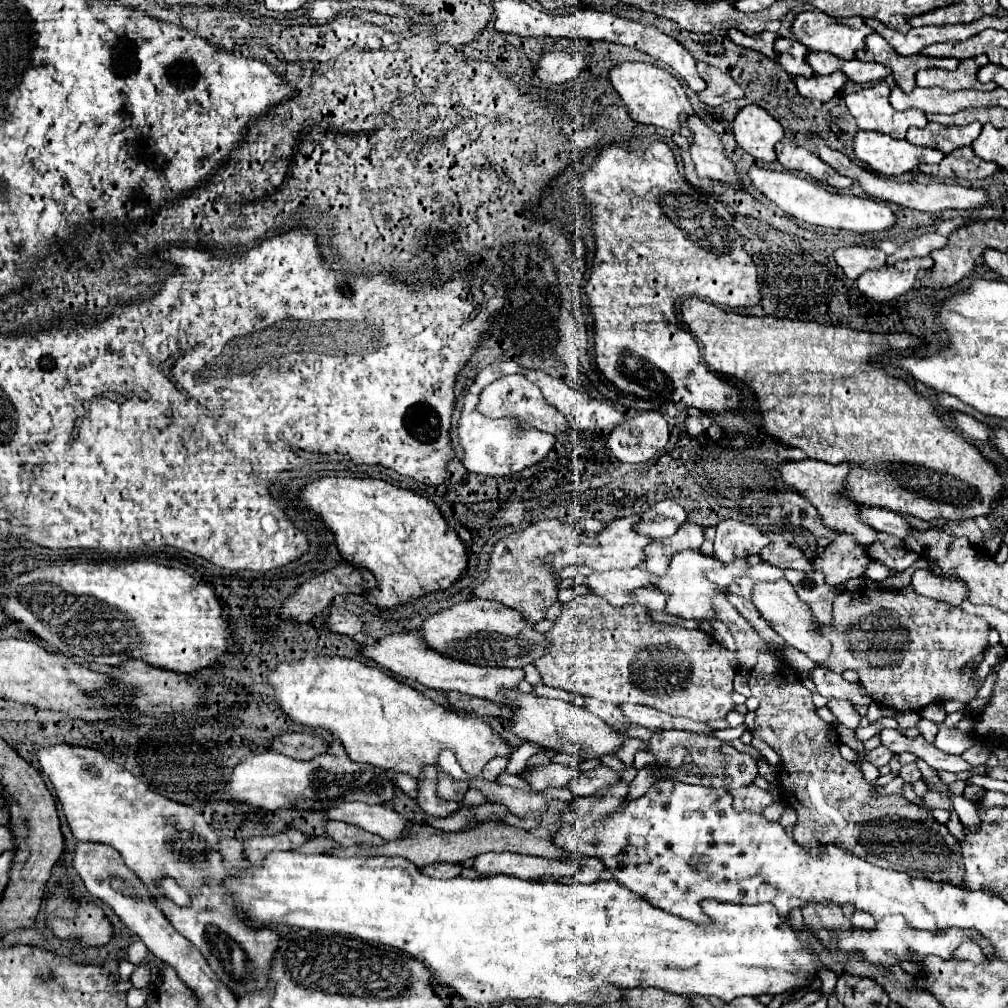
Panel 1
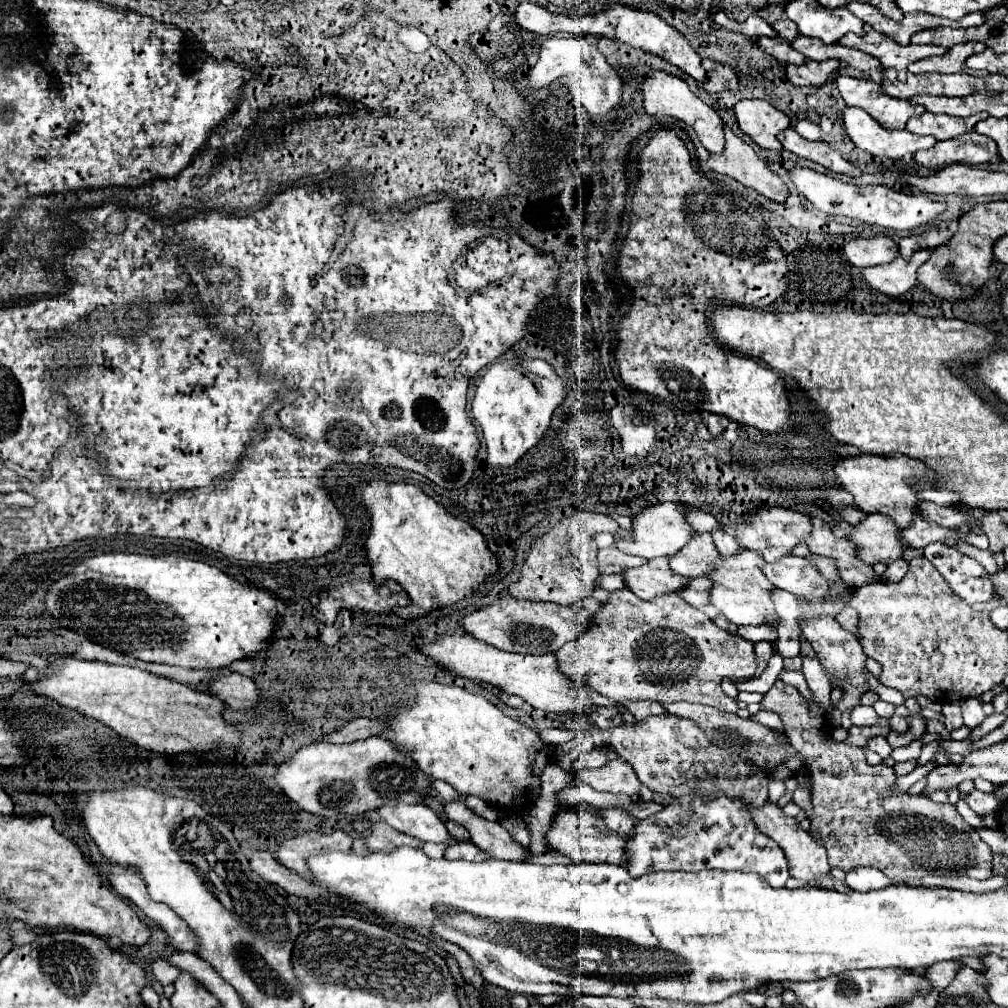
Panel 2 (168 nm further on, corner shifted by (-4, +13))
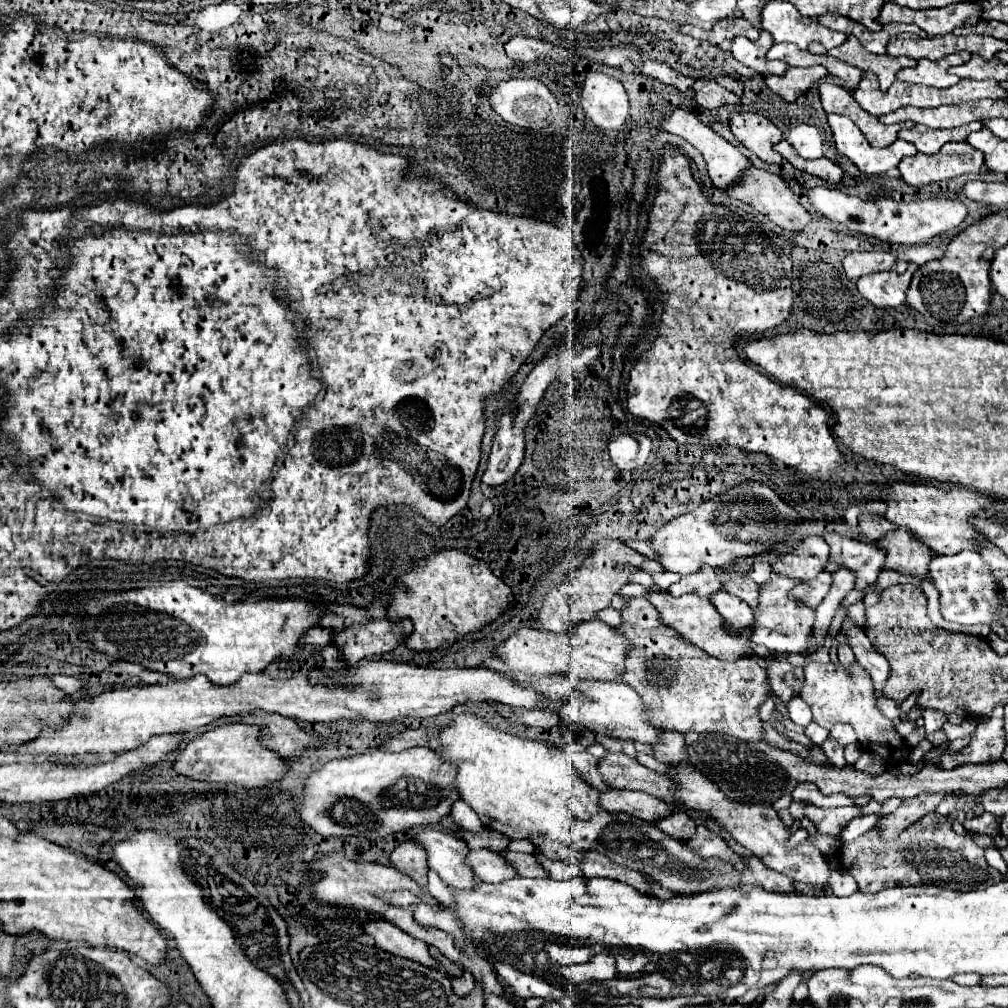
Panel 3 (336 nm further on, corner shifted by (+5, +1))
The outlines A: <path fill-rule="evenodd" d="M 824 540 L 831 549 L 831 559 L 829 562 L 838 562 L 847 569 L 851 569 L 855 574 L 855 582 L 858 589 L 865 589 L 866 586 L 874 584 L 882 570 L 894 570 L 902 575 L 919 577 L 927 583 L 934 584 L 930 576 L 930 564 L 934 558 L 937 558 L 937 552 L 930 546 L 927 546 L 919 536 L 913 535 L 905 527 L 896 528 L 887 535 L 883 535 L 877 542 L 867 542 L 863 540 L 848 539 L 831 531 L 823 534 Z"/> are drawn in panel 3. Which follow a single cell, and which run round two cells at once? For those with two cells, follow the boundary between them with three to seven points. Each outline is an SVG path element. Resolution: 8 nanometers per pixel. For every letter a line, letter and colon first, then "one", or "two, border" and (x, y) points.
A: two, border (874, 543), (886, 552), (885, 568)

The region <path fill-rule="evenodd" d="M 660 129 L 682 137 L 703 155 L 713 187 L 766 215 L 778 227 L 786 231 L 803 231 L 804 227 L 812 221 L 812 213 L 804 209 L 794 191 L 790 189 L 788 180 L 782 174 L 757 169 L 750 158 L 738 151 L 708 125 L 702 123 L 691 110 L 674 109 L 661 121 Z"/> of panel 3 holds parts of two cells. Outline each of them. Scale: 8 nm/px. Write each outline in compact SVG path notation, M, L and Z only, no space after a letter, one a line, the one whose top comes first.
M674 109L661 121L660 129L682 137L703 155L713 187L717 187L722 192L729 191L732 187L741 184L747 171L751 170L753 166L750 158L738 151L736 147L714 132L708 125L702 123L691 110Z
M752 166L743 178L743 182L725 193L756 209L762 215L766 215L772 223L786 231L803 231L804 227L812 221L812 213L804 209L790 188L788 180L782 174L770 173Z

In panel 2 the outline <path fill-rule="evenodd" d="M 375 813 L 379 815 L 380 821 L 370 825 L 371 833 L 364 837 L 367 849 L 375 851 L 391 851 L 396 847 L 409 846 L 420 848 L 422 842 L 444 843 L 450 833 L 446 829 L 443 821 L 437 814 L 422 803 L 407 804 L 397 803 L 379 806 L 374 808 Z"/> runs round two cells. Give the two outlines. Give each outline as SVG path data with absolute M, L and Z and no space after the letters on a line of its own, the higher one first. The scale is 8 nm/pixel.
M397 803L374 808L380 821L422 842L444 843L450 833L437 814L422 803Z
M377 821L370 827L371 833L367 837L365 836L364 840L367 844L367 849L370 849L372 852L396 850L396 847L400 846L416 848L422 846L422 841L419 841L419 839L400 833L384 821Z

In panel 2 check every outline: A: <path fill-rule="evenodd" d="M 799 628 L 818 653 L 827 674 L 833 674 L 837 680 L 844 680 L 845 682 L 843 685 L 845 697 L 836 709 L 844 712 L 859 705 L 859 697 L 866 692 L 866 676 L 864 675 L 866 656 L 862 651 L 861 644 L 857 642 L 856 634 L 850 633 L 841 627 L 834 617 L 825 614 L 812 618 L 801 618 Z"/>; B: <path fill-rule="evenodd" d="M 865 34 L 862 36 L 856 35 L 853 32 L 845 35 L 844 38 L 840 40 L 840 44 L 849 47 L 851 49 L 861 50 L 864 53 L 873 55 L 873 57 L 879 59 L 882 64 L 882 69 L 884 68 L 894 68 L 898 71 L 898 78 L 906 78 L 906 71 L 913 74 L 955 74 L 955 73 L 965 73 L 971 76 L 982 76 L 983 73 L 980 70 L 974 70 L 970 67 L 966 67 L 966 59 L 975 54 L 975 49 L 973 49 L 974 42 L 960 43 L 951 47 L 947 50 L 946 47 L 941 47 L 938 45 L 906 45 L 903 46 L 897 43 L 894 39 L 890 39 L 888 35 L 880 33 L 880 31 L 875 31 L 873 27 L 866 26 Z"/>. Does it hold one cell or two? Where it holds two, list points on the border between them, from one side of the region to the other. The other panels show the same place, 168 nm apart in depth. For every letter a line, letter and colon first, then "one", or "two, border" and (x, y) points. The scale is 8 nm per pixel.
A: one
B: two, border (948, 50), (942, 55), (920, 58), (913, 62), (907, 70)

